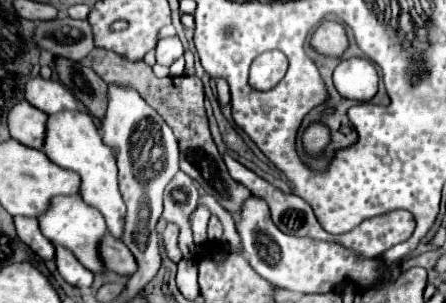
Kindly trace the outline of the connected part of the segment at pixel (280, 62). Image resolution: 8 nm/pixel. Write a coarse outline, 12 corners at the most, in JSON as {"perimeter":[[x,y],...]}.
{"perimeter":[[281,51],[259,55],[251,65],[253,87],[275,87],[287,71]]}

